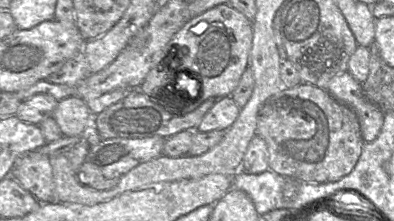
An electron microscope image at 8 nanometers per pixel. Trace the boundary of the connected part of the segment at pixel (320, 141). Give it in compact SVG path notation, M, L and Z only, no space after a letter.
M308 83L285 87L265 100L258 111L256 135L267 144L270 170L310 184L335 182L347 176L364 145L356 113L326 89Z

